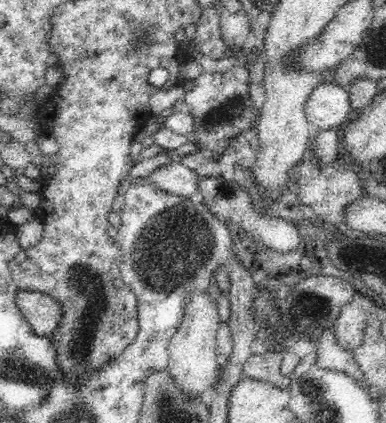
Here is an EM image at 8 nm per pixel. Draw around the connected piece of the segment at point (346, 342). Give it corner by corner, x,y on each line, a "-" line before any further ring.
353,301
341,308
338,319
335,322
335,335
337,343
347,351
354,351
365,334
366,315
361,306

